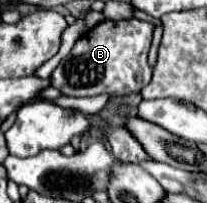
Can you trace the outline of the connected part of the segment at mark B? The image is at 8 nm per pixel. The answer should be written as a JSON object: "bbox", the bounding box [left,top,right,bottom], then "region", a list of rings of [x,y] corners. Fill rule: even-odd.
{"bbox":[52,19,154,97],"region":[[[140,19],[126,21],[102,21],[84,33],[70,55],[60,61],[54,69],[52,85],[58,87],[68,97],[84,97],[98,93],[112,93],[114,97],[124,97],[142,91],[152,77],[148,65],[148,51],[152,45],[154,25]]]}

